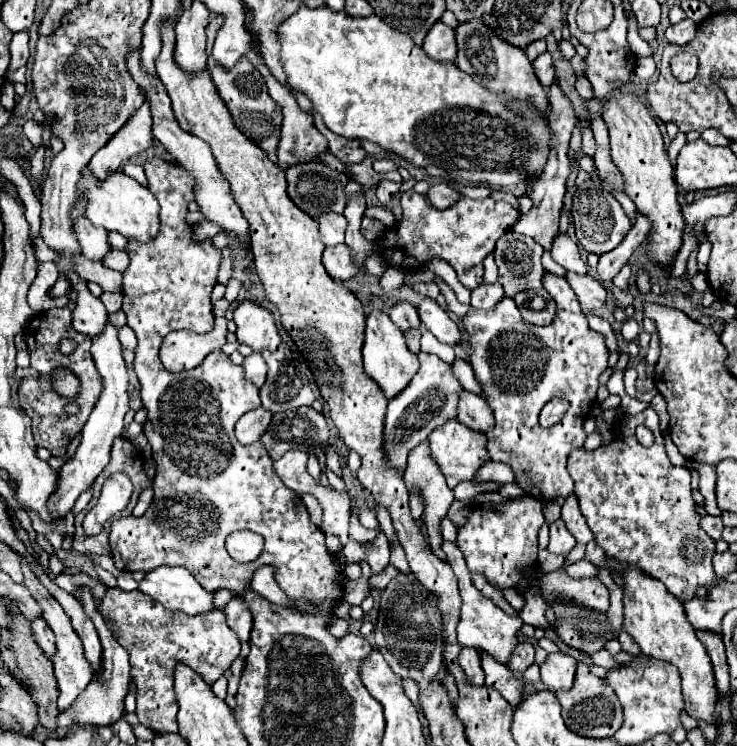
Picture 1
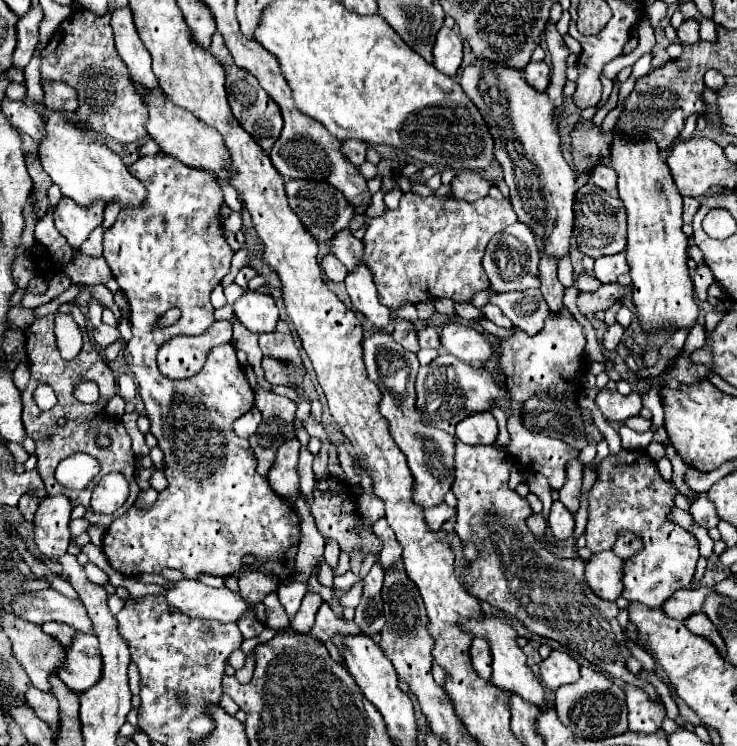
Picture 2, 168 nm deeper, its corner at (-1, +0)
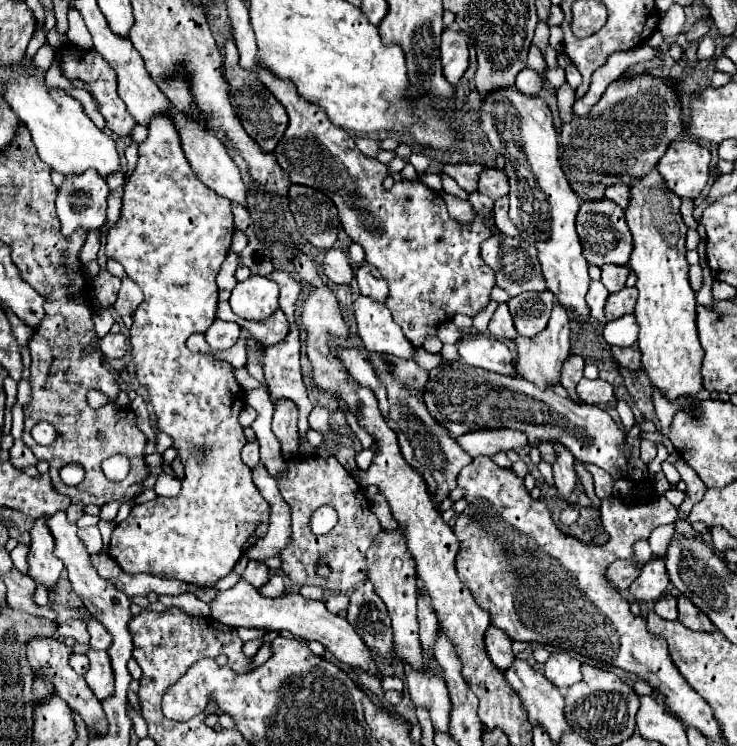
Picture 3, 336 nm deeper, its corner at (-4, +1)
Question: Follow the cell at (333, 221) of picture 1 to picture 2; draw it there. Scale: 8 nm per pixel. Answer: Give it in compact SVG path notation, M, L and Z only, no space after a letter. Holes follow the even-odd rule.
M348 229L340 231L332 241L328 241L328 249L346 265L348 271L354 271L362 263L362 243L354 239Z

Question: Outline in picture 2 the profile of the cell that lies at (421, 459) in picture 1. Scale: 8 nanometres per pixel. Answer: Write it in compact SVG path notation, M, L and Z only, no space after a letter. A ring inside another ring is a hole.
M376 331L372 337L368 337L364 343L364 365L368 371L368 379L378 383L382 387L382 403L380 413L388 421L388 429L400 451L408 459L408 467L414 475L414 501L422 507L434 507L438 503L444 503L444 495L452 487L454 479L454 445L456 439L448 435L446 431L424 425L420 415L416 415L416 373L418 373L418 359L414 353L404 351L402 345L398 345L390 333Z

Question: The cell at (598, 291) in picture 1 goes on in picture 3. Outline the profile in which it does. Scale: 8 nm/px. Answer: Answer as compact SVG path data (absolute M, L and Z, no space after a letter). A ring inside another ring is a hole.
M623 288L619 292L609 294L605 302L605 318L615 320L623 314L631 314L635 308L635 298L637 298L637 288Z

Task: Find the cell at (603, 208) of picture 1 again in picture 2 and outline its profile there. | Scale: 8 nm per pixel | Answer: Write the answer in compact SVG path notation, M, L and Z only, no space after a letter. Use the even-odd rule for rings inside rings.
M588 181L576 193L574 215L576 215L574 237L576 237L578 249L584 255L598 259L604 255L616 255L626 249L626 211L618 197L604 193L602 189L598 189Z

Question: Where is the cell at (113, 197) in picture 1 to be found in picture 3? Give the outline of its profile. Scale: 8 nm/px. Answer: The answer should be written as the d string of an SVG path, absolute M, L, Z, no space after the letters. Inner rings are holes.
M11 78L5 84L3 98L15 110L19 120L29 128L39 158L49 164L51 170L63 176L81 176L85 170L95 170L103 180L115 172L121 172L115 140L99 130L83 112L81 102L63 90L47 90L45 82L37 78Z

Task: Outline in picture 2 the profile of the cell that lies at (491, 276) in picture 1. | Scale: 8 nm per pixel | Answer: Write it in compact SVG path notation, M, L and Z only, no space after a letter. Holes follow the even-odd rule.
M528 289L518 293L498 293L490 299L496 303L514 327L520 327L528 335L536 335L548 317L548 305L540 289Z

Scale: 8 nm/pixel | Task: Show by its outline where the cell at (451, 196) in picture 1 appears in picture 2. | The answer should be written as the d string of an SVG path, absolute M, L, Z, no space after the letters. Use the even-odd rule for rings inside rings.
M460 171L452 181L452 197L476 201L486 197L490 187L492 187L492 181L484 179L476 171Z

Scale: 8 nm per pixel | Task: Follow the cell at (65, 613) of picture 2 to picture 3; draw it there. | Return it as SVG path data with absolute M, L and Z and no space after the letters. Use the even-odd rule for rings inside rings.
M83 604L75 606L73 610L75 610L75 612L81 616L81 620L87 624L87 630L89 630L89 634L91 634L91 648L107 650L109 644L111 644L111 634L107 634L105 626L103 626L95 616L91 616L91 612L89 612Z

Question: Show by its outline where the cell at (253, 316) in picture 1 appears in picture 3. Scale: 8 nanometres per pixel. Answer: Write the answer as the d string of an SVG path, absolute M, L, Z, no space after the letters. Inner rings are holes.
M251 276L245 282L237 282L231 292L229 304L241 318L261 322L267 320L279 308L279 288L263 276Z

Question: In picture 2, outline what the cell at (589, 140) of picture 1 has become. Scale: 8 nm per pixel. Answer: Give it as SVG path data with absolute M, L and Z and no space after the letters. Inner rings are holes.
M598 165L590 173L590 181L596 187L600 187L600 189L604 189L604 191L610 193L610 191L616 189L616 171L610 169L610 167L606 167L606 165Z

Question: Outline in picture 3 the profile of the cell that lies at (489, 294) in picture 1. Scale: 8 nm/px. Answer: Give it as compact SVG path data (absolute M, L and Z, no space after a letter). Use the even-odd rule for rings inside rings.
M507 304L497 306L497 310L495 310L495 314L493 314L491 322L489 322L489 334L497 336L497 338L509 338L509 340L515 338L517 330L513 326L513 318L509 314Z

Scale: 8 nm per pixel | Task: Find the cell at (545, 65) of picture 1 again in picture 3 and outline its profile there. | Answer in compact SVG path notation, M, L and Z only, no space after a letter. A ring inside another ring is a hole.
M525 68L525 70L519 72L515 86L519 86L519 90L521 90L523 94L533 94L533 96L535 96L535 94L539 94L541 88L543 88L543 78L541 78L539 72L535 72L535 70L531 70L531 68Z

